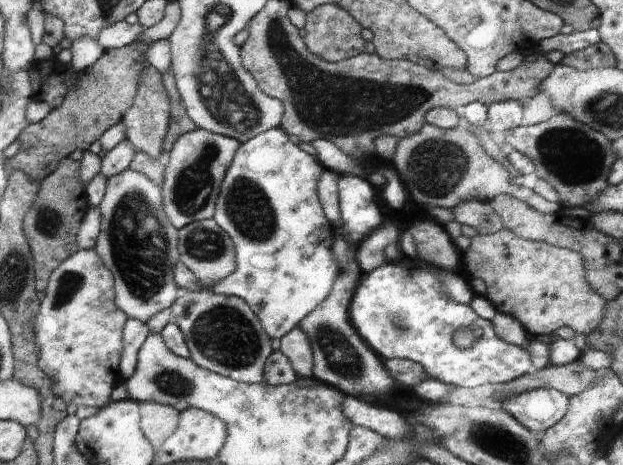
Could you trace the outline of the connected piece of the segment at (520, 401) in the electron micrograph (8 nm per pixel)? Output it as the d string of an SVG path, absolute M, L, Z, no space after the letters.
M539 388L503 398L499 406L529 431L543 432L565 416L569 397L554 389Z

